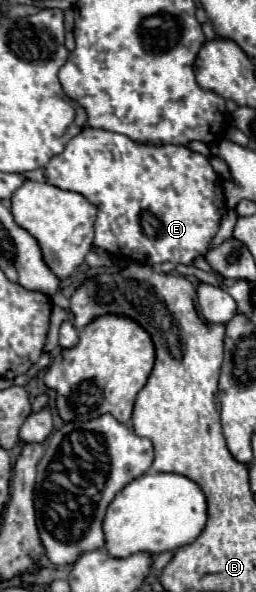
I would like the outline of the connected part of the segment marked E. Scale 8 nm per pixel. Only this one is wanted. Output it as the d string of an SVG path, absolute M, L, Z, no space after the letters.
M85 126L65 146L65 152L53 156L53 160L45 166L45 180L61 190L79 192L97 206L93 246L113 254L117 260L149 266L161 262L191 266L199 254L207 252L209 242L219 228L219 220L227 210L223 190L215 184L219 182L219 176L205 156L187 150L187 146L143 144L123 134L89 126Z

